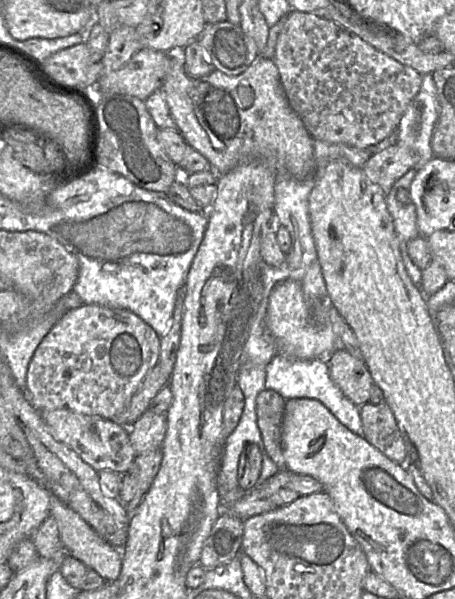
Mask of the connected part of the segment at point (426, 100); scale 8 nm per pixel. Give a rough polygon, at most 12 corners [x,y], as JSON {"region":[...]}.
{"region":[[430,73],[398,126],[397,144],[415,155],[419,171],[434,157],[431,137],[439,115]]}

